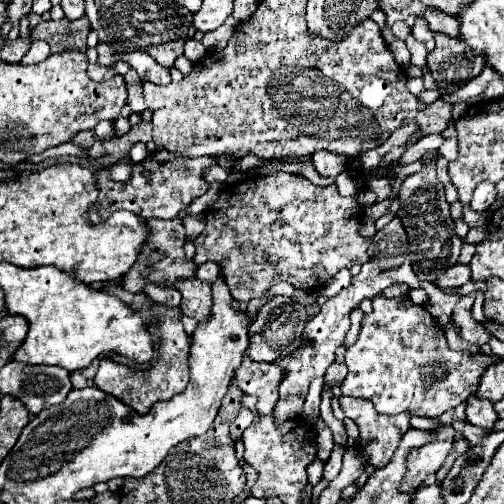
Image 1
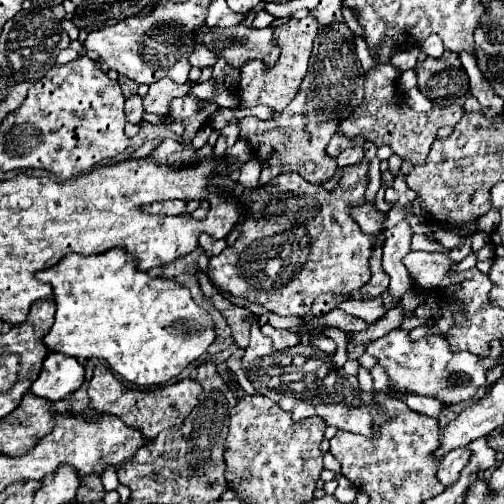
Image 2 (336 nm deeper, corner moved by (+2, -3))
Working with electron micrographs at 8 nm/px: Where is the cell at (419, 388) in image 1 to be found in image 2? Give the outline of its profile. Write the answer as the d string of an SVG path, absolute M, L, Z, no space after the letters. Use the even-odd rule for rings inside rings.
M394 329L386 337L368 343L366 353L378 357L378 365L388 371L392 391L410 391L416 395L438 397L442 403L460 403L472 399L476 389L486 385L486 373L494 365L492 359L480 359L468 351L452 353L442 335L410 341L408 331L404 329Z

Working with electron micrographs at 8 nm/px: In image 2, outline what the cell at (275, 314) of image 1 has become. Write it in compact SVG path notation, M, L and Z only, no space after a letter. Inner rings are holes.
M266 323L266 325L262 325L262 333L264 333L266 337L270 337L270 339L272 339L274 347L276 347L278 351L288 349L288 347L294 347L294 345L298 345L298 343L300 343L300 337L298 337L296 333L288 331L288 329L274 329L274 327L270 327L268 323Z

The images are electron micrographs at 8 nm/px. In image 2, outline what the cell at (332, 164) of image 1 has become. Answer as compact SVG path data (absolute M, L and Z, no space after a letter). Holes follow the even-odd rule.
M336 133L336 135L332 137L330 145L328 145L328 153L330 153L332 157L338 157L338 155L340 155L344 149L348 149L348 147L354 147L354 145L362 145L362 141L364 141L364 139L358 139L358 137L354 137L354 139L348 139L348 137L344 137L344 135Z

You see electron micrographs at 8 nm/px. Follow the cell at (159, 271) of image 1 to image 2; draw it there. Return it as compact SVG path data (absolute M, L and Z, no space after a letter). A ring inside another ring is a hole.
M198 271L198 281L200 281L200 287L204 291L206 297L212 299L212 303L216 305L216 309L222 311L222 315L228 319L230 323L230 329L232 329L232 337L236 341L238 347L246 349L248 347L248 333L250 333L250 311L248 309L242 309L242 307L236 307L236 305L230 305L230 301L226 301L220 293L214 291L214 285L208 281L208 277Z

